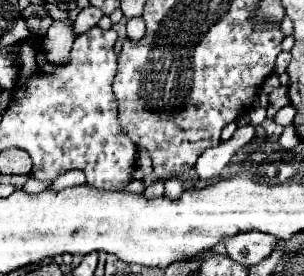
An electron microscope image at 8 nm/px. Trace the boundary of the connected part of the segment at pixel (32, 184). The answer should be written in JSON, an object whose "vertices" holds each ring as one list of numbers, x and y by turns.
{"vertices":[[30,177,22,189,25,192,34,194,47,189,52,183,53,182,50,180,40,181,35,179,34,177]]}

